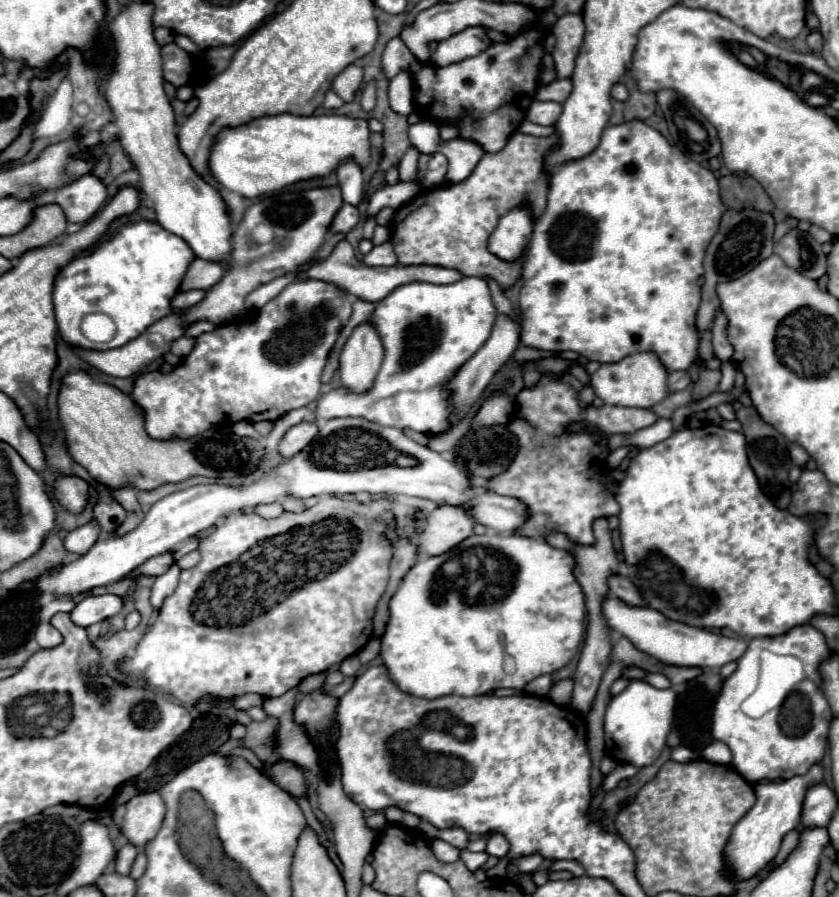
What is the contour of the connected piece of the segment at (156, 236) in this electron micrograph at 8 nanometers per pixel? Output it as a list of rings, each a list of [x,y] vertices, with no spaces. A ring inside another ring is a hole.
[[[138,220],[120,226],[110,240],[102,240],[88,252],[74,256],[56,274],[52,302],[62,340],[88,350],[110,350],[138,338],[148,326],[172,312],[170,300],[194,258],[196,254],[188,242],[164,230],[158,222]],[[94,312],[110,316],[116,324],[116,334],[106,344],[90,342],[80,330],[82,318]]]

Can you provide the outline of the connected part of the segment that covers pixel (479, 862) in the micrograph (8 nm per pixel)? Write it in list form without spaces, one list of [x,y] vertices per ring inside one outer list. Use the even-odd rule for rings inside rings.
[[[462,850],[462,854],[460,854],[460,858],[464,860],[464,864],[472,870],[472,872],[476,872],[476,870],[480,870],[484,864],[486,864],[486,860],[488,860],[488,854],[486,852],[468,852],[468,850]]]

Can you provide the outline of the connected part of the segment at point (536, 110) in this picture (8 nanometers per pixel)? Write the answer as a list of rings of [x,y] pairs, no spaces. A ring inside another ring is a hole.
[[[534,100],[530,104],[530,110],[526,110],[526,120],[534,124],[542,124],[542,126],[554,126],[560,114],[562,114],[562,104]]]

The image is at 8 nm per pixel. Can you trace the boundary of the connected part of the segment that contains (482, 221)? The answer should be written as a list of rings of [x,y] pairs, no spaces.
[[[516,132],[498,154],[484,154],[466,180],[424,190],[406,208],[396,210],[394,214],[398,216],[392,226],[390,242],[398,262],[402,266],[444,266],[456,268],[464,276],[494,278],[502,290],[514,286],[522,274],[526,256],[520,256],[514,262],[500,260],[488,250],[488,238],[498,220],[514,208],[526,206],[534,220],[542,216],[550,188],[550,174],[544,166],[544,158],[554,146],[558,146],[558,142],[558,134],[536,138]]]

